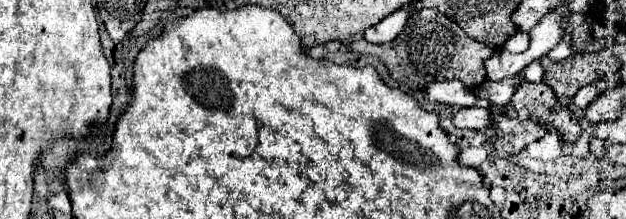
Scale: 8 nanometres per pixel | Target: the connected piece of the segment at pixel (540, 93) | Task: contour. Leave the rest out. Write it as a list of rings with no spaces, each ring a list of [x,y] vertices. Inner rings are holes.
[[[523,81],[511,98],[511,105],[516,111],[527,109],[533,119],[541,125],[548,125],[555,129],[561,139],[569,143],[577,143],[581,137],[581,125],[573,117],[571,111],[563,109],[555,99],[555,93],[549,91],[545,83],[529,83]]]

